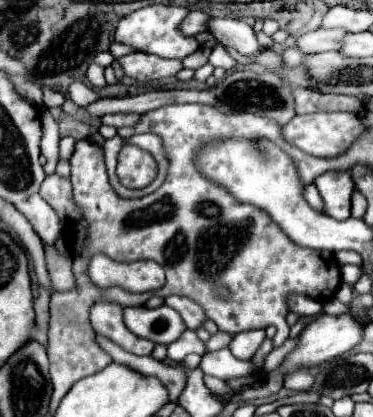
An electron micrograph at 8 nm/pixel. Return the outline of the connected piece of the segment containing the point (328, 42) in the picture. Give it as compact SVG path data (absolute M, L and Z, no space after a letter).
M314 30L296 40L296 46L304 54L314 54L314 52L326 52L326 50L338 50L338 44L342 42L344 30Z

